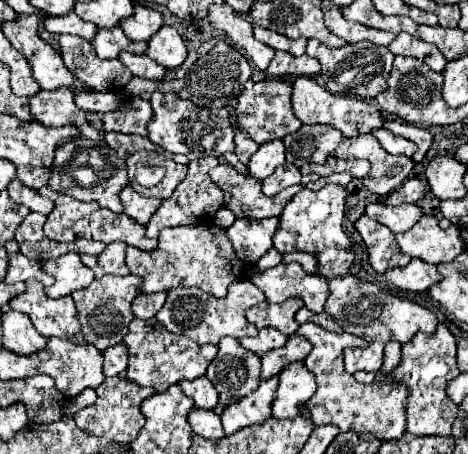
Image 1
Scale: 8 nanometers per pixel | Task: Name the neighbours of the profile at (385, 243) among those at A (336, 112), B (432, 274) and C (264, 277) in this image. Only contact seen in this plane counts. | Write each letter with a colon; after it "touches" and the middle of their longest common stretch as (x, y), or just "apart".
A: apart
B: touches (398, 266)
C: apart

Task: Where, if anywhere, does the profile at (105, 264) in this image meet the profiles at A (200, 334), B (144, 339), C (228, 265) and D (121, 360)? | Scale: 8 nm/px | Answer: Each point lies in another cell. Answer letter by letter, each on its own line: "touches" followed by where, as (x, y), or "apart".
A: apart
B: apart
C: touches (125, 261)
D: apart

